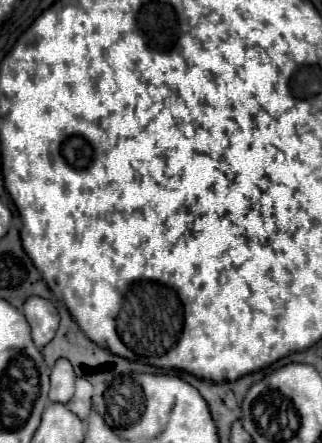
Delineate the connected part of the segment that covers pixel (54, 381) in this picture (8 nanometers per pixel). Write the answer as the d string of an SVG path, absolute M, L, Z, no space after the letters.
M59 358L51 370L49 400L67 404L73 396L73 382L75 382L75 372L71 362L67 358Z

